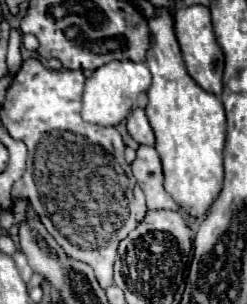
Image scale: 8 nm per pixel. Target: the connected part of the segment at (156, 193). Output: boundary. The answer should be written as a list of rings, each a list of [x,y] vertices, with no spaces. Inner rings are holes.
[[[140,146],[138,156],[132,162],[132,174],[138,180],[142,192],[146,194],[146,202],[150,210],[178,210],[182,212],[182,206],[164,190],[164,174],[162,174],[162,162],[152,146]]]

